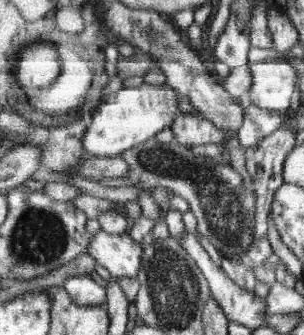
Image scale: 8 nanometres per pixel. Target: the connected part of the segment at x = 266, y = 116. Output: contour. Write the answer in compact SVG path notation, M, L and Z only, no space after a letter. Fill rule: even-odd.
M251 104L245 105L245 123L237 132L239 144L243 147L255 147L265 137L282 127L283 112L265 110Z

